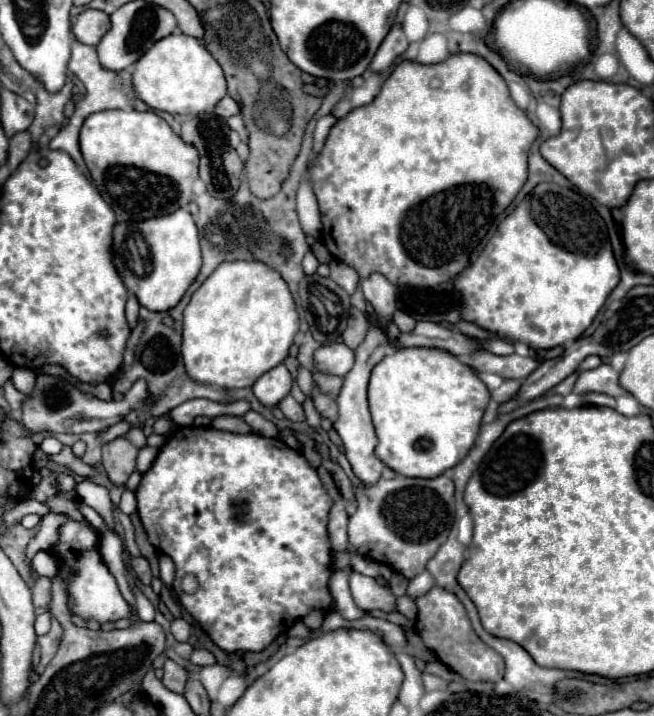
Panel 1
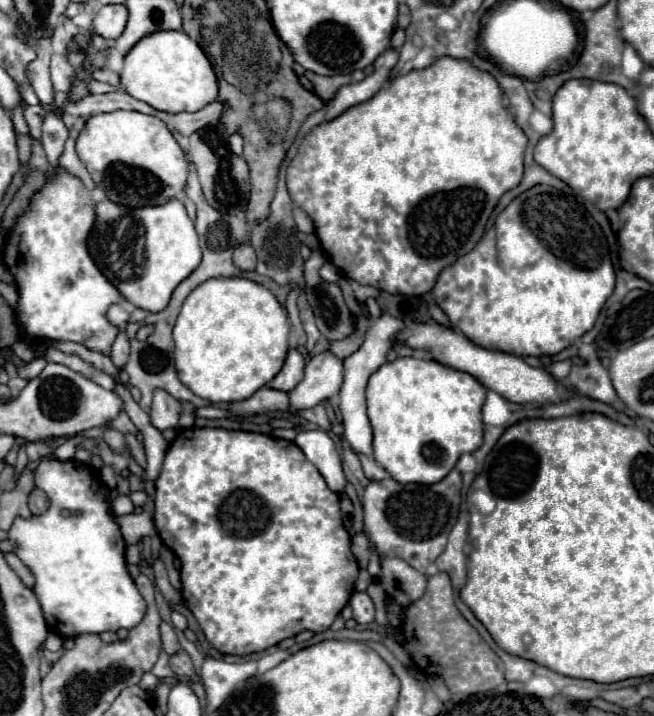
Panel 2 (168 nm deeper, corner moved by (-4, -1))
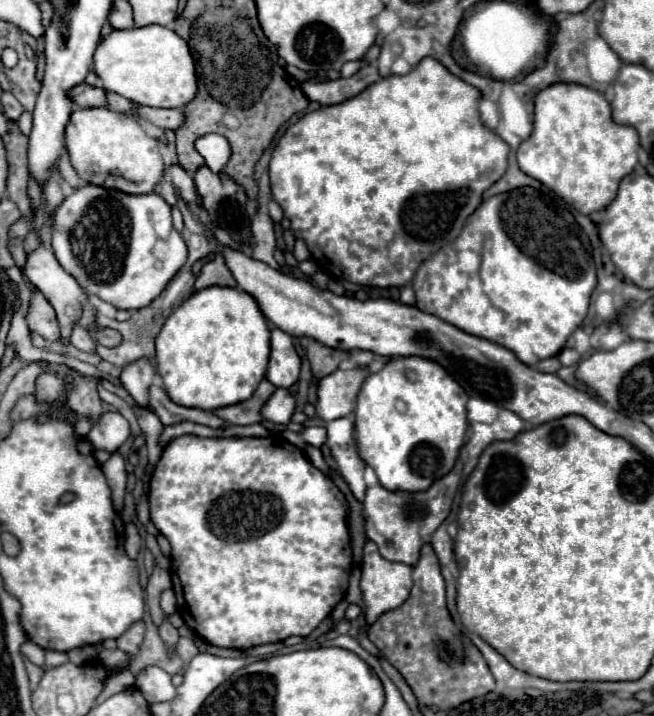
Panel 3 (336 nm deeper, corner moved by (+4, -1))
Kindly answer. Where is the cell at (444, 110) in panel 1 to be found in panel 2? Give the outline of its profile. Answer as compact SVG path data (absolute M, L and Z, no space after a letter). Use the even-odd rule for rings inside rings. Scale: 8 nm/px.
M441 56L423 70L411 70L409 74L397 76L391 84L383 86L367 102L361 102L359 106L353 106L351 110L339 114L339 118L333 118L331 122L323 122L315 126L311 132L307 132L299 144L297 156L287 166L287 190L291 194L293 204L299 206L311 218L321 248L327 250L329 262L335 264L345 278L385 290L389 294L421 296L425 292L431 292L439 272L445 266L453 264L459 256L467 254L479 242L499 198L521 182L525 146L527 146L527 136L501 104L501 88L497 80L491 74L477 70L467 60Z

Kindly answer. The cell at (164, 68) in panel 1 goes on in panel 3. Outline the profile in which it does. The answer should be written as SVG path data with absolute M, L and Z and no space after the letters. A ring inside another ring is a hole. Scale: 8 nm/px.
M143 26L129 30L113 30L103 42L99 42L95 50L95 74L103 80L103 88L121 94L137 104L153 106L153 108L183 108L197 94L197 76L195 62L189 52L187 42L177 36L167 26Z

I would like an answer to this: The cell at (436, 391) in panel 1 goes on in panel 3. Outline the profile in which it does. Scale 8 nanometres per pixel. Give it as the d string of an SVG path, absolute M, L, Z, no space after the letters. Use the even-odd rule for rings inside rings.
M397 358L363 382L355 428L359 456L369 464L387 490L419 492L447 474L465 442L469 428L467 392L451 374L427 358Z

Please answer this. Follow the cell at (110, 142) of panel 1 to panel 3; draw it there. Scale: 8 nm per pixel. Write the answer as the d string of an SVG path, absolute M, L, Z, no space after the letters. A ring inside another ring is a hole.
M107 106L75 110L65 128L65 138L71 164L87 184L125 194L149 194L165 174L159 140L149 136L129 112L113 112Z

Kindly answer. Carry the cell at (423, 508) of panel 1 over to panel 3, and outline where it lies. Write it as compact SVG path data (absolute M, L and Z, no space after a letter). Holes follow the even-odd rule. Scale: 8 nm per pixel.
M457 460L453 470L431 484L429 490L423 492L391 492L381 484L367 488L363 500L363 518L365 518L365 534L379 546L383 558L391 562L403 562L407 566L415 566L421 558L421 548L431 542L433 532L439 524L449 516L453 496L461 482L463 462Z

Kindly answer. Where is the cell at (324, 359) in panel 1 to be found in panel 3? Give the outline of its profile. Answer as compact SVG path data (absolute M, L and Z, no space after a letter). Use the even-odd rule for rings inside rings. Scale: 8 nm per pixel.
M277 388L275 394L263 406L261 414L265 420L271 420L275 424L287 424L295 412L295 404L297 404L295 400L297 400L297 394L293 394L287 388Z

